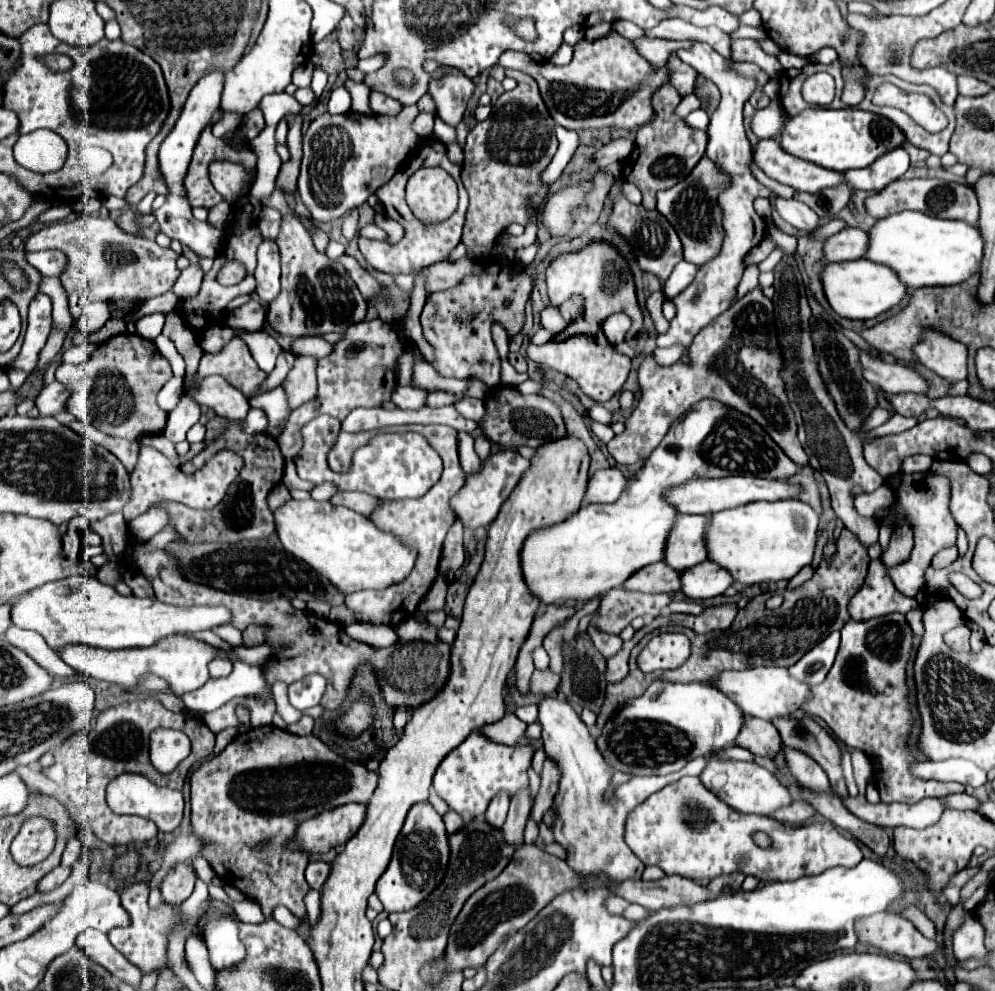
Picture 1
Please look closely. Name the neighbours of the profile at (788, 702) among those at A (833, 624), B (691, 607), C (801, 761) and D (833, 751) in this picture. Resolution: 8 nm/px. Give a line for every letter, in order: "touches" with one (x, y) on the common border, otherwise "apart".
A: touches (747, 668)
B: apart
C: apart
D: touches (783, 716)

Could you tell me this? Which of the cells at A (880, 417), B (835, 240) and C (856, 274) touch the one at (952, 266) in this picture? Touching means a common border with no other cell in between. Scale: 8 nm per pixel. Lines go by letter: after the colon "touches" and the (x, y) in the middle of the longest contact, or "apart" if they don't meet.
A: apart
B: touches (866, 245)
C: touches (888, 268)

